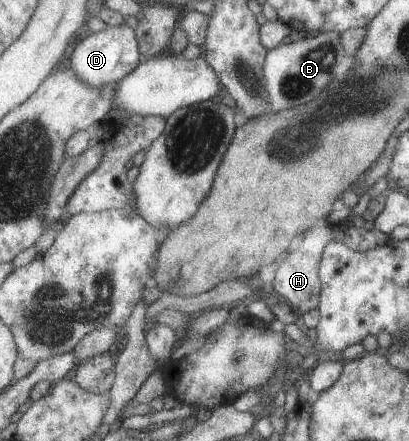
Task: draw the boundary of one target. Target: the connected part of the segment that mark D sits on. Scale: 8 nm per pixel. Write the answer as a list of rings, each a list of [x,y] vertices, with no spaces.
[[[129,24],[108,26],[85,38],[80,44],[74,46],[70,52],[72,67],[79,73],[79,77],[93,87],[103,87],[109,83],[119,83],[127,75],[135,73],[141,65],[143,57],[139,41],[138,30]]]

